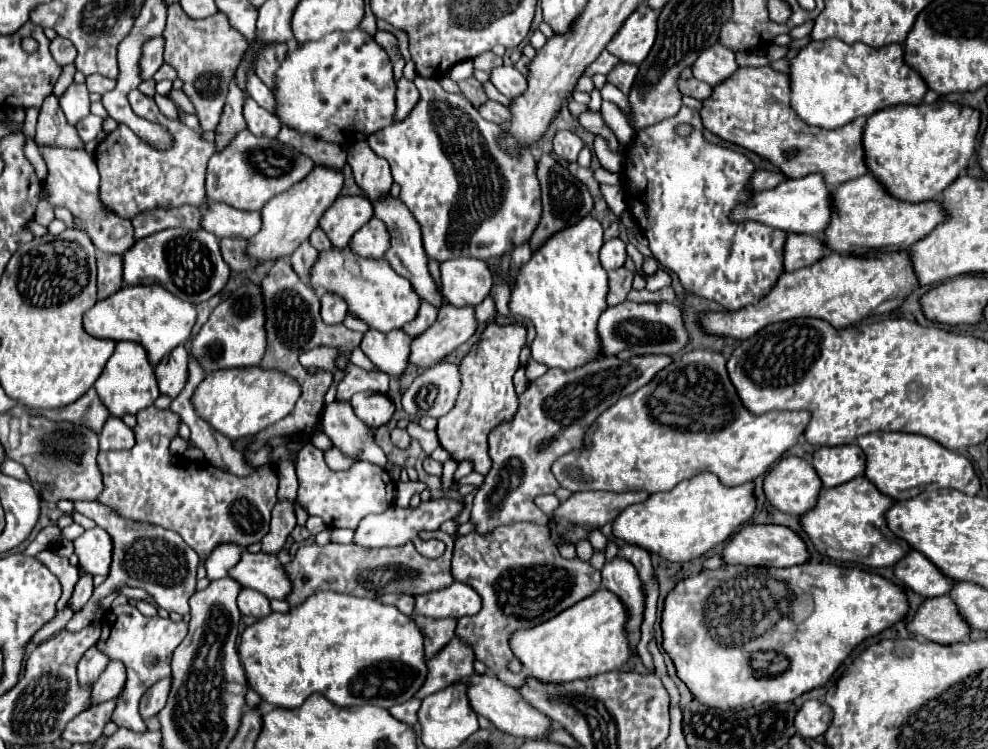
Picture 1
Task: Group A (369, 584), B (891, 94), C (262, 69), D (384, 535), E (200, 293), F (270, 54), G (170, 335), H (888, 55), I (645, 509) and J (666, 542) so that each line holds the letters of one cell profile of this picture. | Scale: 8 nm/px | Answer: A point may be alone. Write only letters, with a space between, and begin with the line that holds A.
A
B H
C F
D
E
G
I J

